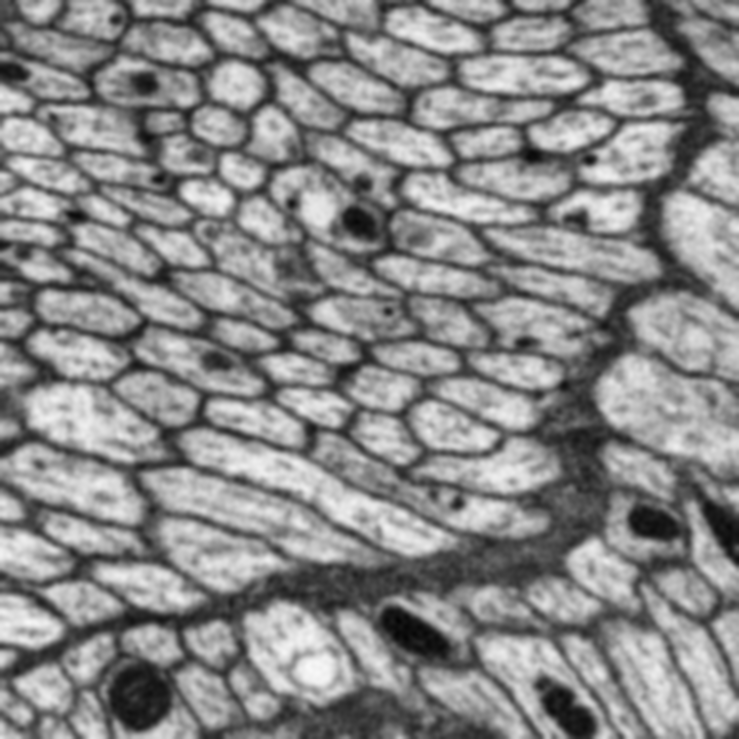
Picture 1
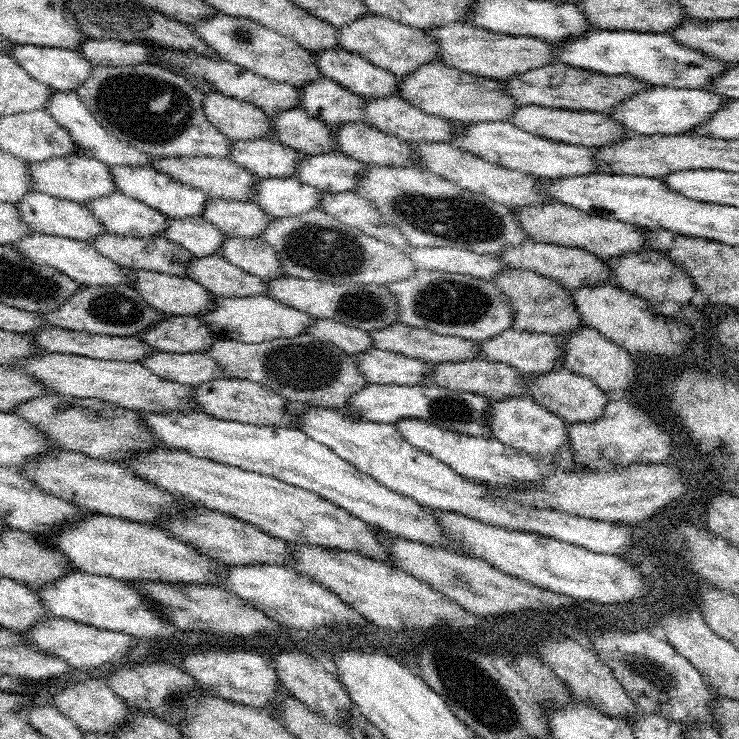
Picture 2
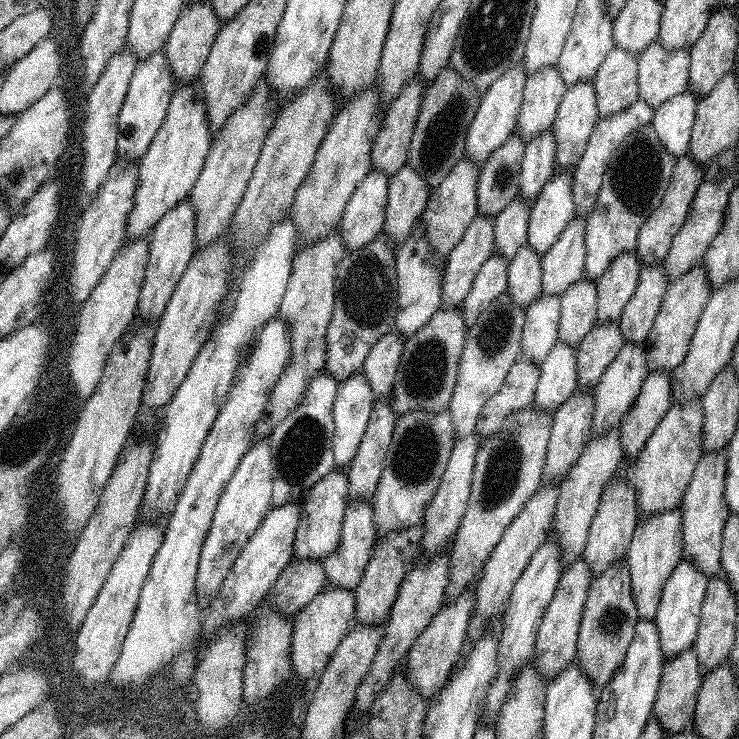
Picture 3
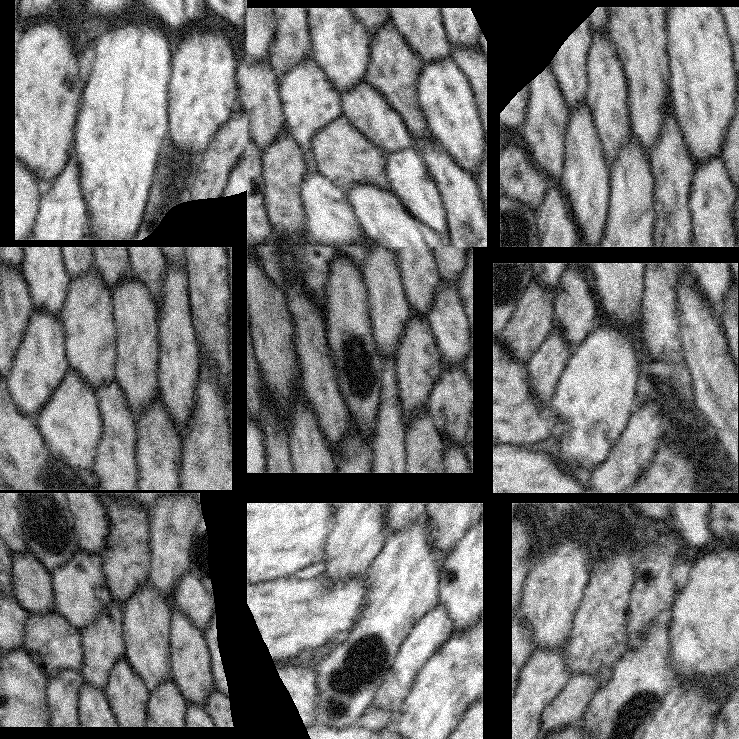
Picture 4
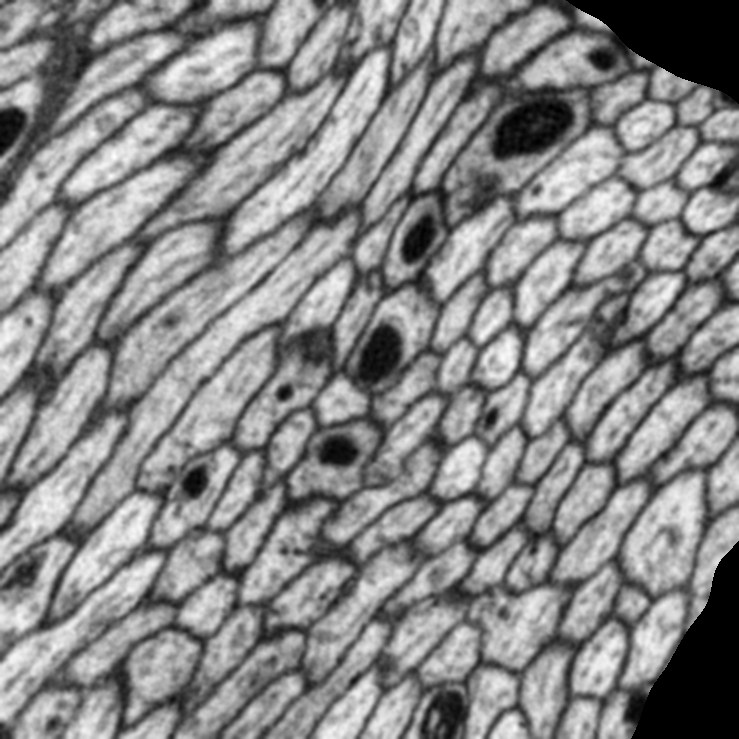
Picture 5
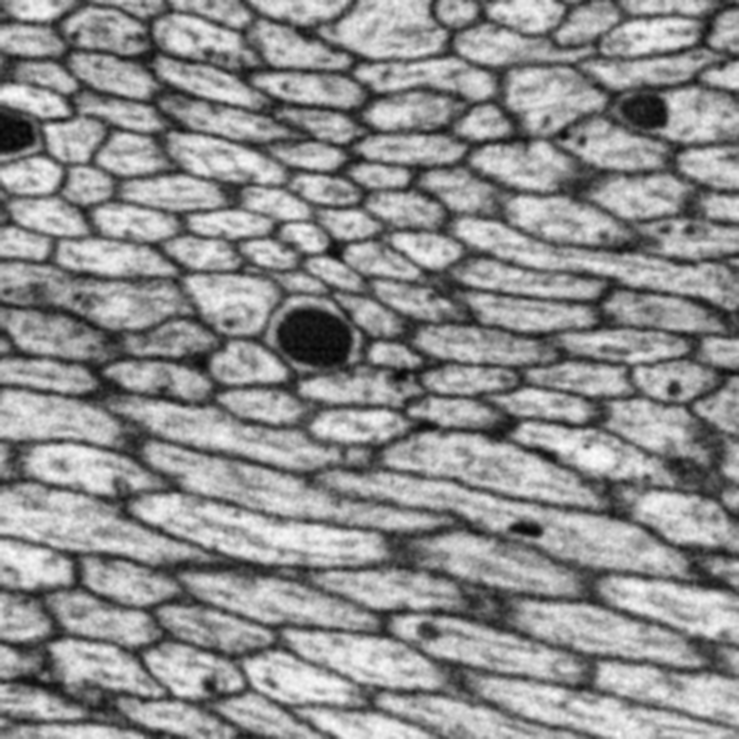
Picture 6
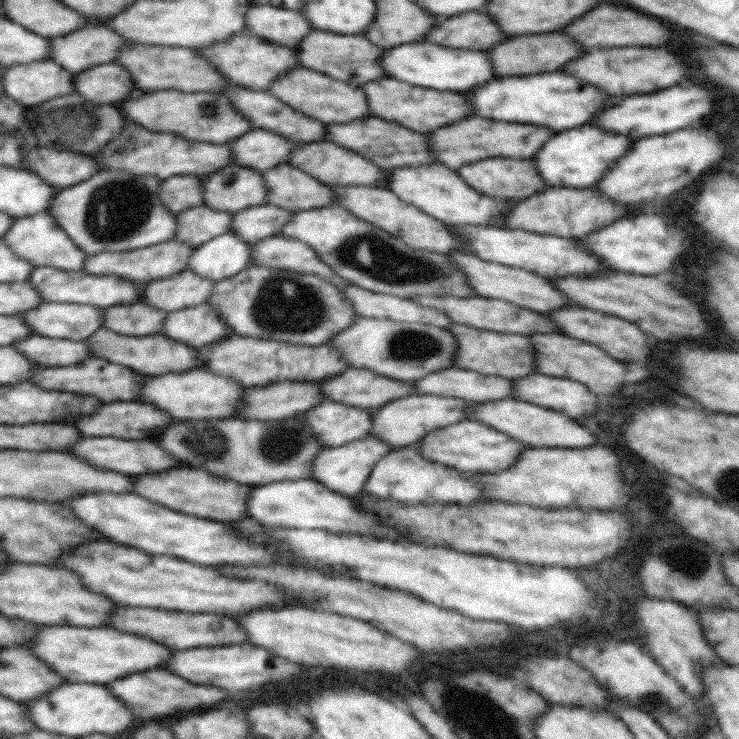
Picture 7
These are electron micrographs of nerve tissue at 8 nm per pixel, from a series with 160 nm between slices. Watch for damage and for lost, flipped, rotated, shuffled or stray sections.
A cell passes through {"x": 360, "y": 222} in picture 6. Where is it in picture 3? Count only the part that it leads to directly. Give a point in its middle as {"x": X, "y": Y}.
{"x": 564, "y": 263}

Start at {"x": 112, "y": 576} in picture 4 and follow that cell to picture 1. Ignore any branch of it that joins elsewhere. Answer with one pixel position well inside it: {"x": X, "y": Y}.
{"x": 231, "y": 34}

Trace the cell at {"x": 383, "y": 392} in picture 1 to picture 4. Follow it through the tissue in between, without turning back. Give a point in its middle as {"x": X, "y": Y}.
{"x": 89, "y": 336}

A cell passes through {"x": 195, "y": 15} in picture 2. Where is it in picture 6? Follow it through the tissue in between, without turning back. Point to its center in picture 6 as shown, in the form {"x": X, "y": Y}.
{"x": 318, "y": 89}

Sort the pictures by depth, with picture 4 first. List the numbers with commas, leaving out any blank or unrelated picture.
4, 1, 7, 2, 3, 5, 6

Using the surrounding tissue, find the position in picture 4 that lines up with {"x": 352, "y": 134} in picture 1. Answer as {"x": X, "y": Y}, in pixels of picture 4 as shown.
{"x": 328, "y": 51}

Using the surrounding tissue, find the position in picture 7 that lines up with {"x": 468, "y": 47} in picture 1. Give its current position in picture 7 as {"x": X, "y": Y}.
{"x": 431, "y": 74}

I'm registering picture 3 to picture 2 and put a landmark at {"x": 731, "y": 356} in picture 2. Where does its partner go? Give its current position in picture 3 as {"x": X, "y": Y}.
{"x": 323, "y": 726}

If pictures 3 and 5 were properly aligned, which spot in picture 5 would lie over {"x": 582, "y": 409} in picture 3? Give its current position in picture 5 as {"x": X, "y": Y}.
{"x": 502, "y": 516}

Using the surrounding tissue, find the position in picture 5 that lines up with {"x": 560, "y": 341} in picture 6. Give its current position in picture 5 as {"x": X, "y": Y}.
{"x": 269, "y": 571}

